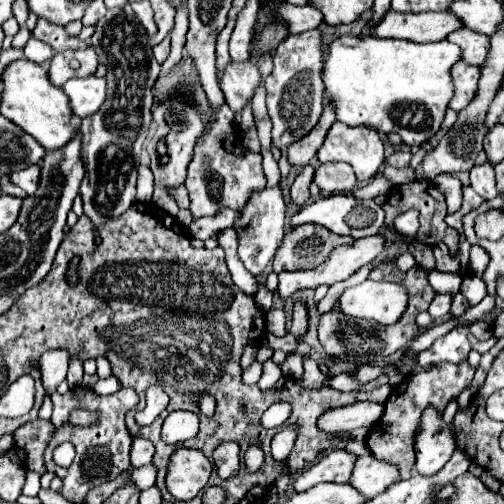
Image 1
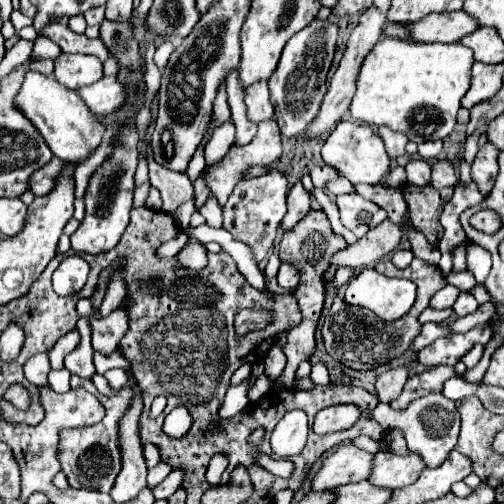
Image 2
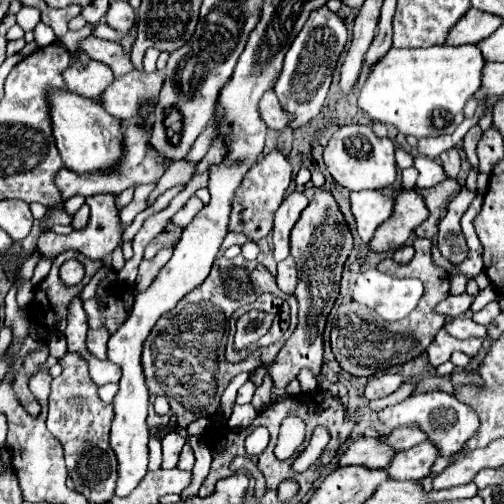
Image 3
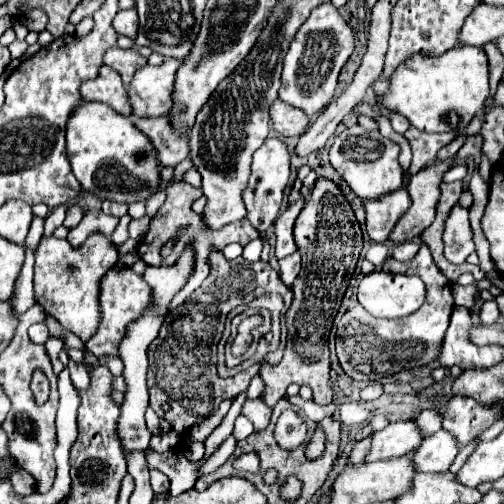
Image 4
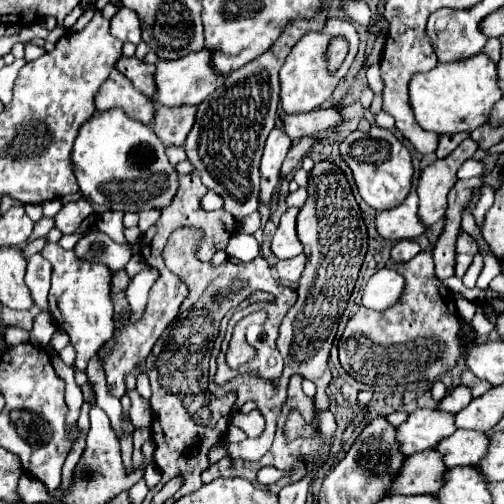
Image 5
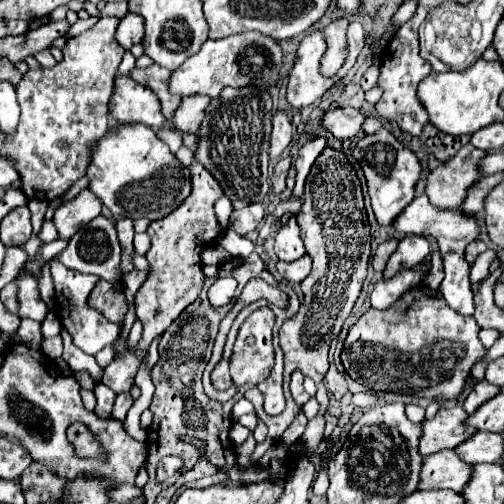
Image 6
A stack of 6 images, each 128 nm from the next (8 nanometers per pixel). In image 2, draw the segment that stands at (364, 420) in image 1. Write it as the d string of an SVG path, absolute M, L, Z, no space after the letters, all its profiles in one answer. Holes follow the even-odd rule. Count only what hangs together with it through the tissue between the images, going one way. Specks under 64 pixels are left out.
M428 394L424 398L418 398L404 412L400 412L400 410L394 412L394 408L390 408L390 404L380 402L372 410L370 416L382 428L400 428L404 432L408 450L412 454L422 456L422 460L428 468L438 468L448 458L448 454L454 450L454 446L458 442L460 416L458 416L458 410L456 410L454 402L444 398L442 394ZM356 404L330 406L330 408L324 408L316 414L312 430L316 434L330 434L330 432L348 430L358 422L360 416L362 416L362 410Z

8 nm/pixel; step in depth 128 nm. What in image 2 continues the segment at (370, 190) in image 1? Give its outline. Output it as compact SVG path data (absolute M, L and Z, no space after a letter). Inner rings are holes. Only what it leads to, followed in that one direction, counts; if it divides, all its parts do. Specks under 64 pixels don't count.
M396 166L396 168L390 170L390 174L388 174L388 178L384 180L382 186L386 186L386 188L400 188L404 182L406 182L406 172L404 172L402 166ZM344 178L330 182L326 190L332 192L332 194L354 194L354 186L348 180L344 180Z

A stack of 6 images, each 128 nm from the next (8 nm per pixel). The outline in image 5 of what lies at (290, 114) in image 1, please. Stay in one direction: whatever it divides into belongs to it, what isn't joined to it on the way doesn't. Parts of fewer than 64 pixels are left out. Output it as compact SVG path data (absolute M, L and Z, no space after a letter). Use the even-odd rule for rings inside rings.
M328 18L326 26L322 30L308 32L306 36L302 36L294 44L292 52L286 56L286 62L284 62L282 70L280 70L280 84L282 84L280 102L282 102L284 112L286 114L292 114L292 112L310 112L310 110L320 108L322 102L326 102L330 98L330 94L334 92L334 88L338 86L338 82L346 76L350 64L356 58L356 52L358 52L358 34L356 34L356 28L348 20L342 20L342 18ZM334 36L342 36L348 42L348 58L342 62L342 66L336 72L330 72L326 68L326 52L328 52L328 46L330 46L330 42L332 42Z

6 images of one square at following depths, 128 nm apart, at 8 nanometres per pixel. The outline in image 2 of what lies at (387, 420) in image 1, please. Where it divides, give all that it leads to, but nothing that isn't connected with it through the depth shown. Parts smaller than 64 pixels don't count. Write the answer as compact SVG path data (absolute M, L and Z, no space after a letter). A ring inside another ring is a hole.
M436 366L436 368L422 370L420 374L412 374L408 378L402 394L396 400L392 400L390 406L396 410L404 410L416 398L422 398L422 396L432 394L432 392L442 392L444 382L452 376L458 376L454 366ZM396 428L386 430L386 434L384 434L384 444L386 444L386 450L388 450L390 454L398 454L398 456L406 456L406 454L408 454L404 434L402 434L400 430L396 430Z

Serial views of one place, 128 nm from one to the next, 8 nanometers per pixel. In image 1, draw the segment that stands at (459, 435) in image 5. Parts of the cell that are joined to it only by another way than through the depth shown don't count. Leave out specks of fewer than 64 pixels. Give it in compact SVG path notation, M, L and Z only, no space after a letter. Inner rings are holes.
M368 454L356 460L354 470L352 470L352 480L348 484L352 484L352 488L356 488L362 496L370 500L378 496L380 492L384 492L396 480L398 480L398 470L392 464L374 460Z

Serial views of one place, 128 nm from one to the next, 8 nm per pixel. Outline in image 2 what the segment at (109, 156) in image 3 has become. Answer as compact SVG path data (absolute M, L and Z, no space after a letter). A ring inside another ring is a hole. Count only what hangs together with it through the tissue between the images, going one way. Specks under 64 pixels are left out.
M28 72L28 76L24 76L14 106L16 110L24 112L28 120L32 120L34 128L46 140L52 154L70 164L78 164L80 160L86 160L96 150L96 146L100 144L106 132L98 116L84 106L76 90L64 88L52 76L44 76L40 72Z

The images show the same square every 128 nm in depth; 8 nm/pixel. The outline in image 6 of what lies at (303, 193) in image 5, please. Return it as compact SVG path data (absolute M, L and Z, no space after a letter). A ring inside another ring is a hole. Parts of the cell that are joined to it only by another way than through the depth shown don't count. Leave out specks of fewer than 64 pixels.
M291 195L286 201L280 202L274 210L274 217L280 219L285 213L293 213L296 215L303 204L303 199Z

